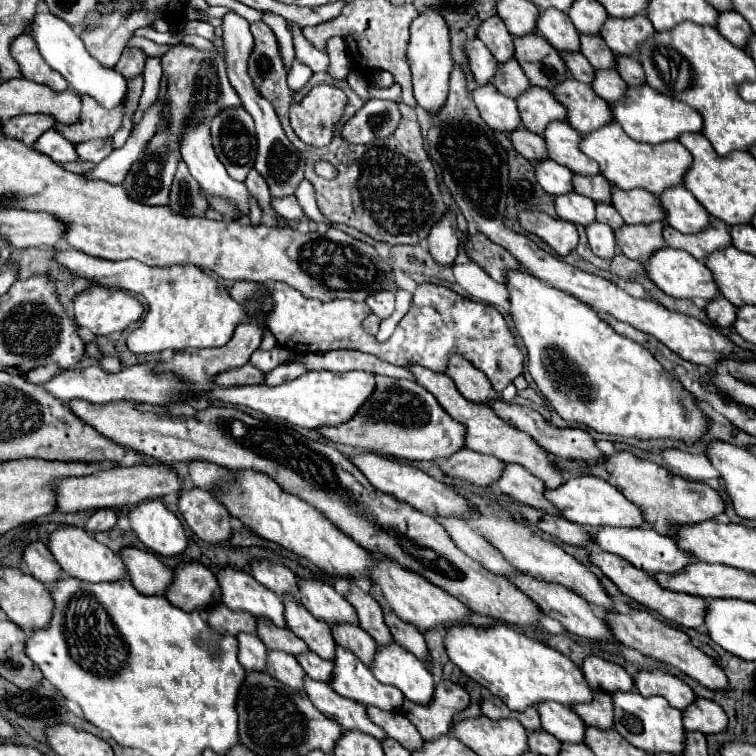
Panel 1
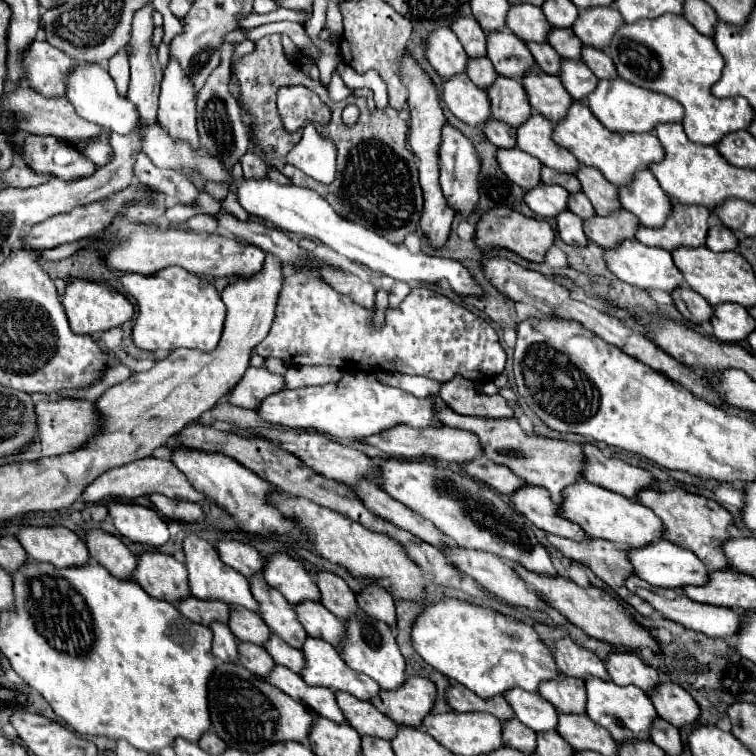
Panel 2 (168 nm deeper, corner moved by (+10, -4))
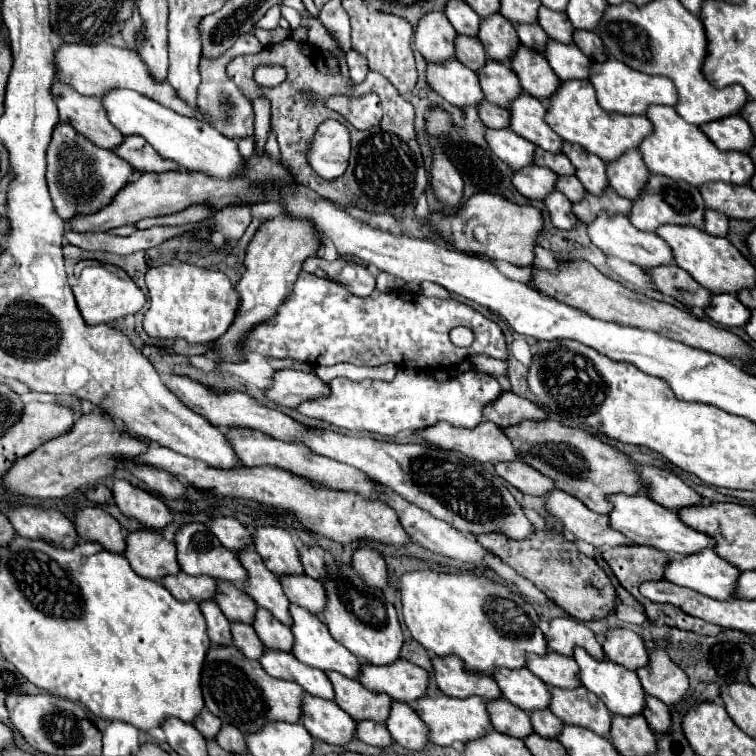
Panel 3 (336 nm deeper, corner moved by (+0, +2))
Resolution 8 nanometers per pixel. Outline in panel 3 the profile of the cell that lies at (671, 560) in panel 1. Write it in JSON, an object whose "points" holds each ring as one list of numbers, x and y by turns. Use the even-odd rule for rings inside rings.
{"points":[[704,549,694,555,672,559,664,571,664,579,670,583,688,587,720,601,736,597,738,577,740,571,726,559,718,557,714,549]]}

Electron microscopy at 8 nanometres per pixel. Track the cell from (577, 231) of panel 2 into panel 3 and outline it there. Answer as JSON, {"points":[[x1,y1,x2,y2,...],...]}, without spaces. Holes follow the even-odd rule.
{"points":[[552,191,544,199,544,205,548,209,548,215,550,215,550,221,554,227,572,229,576,225,576,215,572,213,572,203,560,191]]}

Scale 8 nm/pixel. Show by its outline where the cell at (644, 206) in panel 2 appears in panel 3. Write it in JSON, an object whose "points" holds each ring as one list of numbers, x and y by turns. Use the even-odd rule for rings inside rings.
{"points":[[636,149,622,153,616,161,606,165,606,177,610,187,628,199,640,197,640,191,646,187,650,171,646,169,640,153]]}

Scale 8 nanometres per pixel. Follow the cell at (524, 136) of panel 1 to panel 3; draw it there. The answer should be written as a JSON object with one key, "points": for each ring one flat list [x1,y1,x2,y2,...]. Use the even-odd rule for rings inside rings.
{"points":[[482,101,476,109,478,109,478,115,480,115,480,119,484,121,486,127,490,127,490,129,506,129,508,127,510,113,504,107]]}

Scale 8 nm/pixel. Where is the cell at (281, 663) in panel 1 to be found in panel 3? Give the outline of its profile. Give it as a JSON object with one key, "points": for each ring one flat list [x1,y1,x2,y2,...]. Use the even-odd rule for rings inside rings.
{"points":[[234,621,234,623,230,623,230,629,232,629,234,647,240,649,240,653,244,653,244,657,248,657,248,659,260,659,260,655,264,653,264,645,258,639,254,627]]}

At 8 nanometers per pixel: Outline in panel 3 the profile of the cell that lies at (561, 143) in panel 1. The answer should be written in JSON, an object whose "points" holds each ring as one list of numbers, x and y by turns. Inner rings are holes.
{"points":[[520,93,512,105,510,105,510,125,508,129,512,129,514,133,518,133,520,137,528,139,530,143,552,151,552,153,560,153,562,147,562,137,558,137,548,123,544,121,544,103,536,97,530,97,528,93]]}

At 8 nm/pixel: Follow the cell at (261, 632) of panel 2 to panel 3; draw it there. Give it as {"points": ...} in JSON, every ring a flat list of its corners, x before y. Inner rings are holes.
{"points":[[216,581,216,605,220,611,228,617,228,621,242,621,242,623,252,623,254,621,254,611,256,603,252,597,248,597,240,587,224,581]]}

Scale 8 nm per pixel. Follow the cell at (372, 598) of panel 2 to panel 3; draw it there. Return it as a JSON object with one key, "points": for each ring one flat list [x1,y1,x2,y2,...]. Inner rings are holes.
{"points":[[360,545,352,555,352,565,356,573,372,587,384,587,386,585,386,563,384,557,372,549,370,545]]}

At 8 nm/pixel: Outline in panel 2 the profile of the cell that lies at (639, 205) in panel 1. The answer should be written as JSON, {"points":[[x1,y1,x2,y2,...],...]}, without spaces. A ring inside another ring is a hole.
{"points":[[580,165,576,177,582,183,584,195,594,205,596,215,612,215,614,211,622,209,622,205,618,203,618,187,606,181,598,169]]}

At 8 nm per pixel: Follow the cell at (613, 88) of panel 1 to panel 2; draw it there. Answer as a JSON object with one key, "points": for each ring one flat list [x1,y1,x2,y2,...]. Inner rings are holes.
{"points":[[562,59,560,81,576,101,590,95,590,91,594,91,594,87,598,85,598,77,590,71,590,67,586,67,586,63,582,61,572,59]]}

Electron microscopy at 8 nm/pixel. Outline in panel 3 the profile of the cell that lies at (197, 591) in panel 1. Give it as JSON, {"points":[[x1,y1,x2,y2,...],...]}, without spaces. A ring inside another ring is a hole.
{"points":[[140,529,126,535,124,557,140,577,160,581,164,575,180,571,176,547,158,531]]}

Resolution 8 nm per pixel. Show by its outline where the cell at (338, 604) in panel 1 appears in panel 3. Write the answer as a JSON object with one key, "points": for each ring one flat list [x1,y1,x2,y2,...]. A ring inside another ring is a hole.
{"points":[[256,527,252,535,252,543,256,553,262,557,264,565,276,575,304,573,296,543,290,533,282,527]]}

